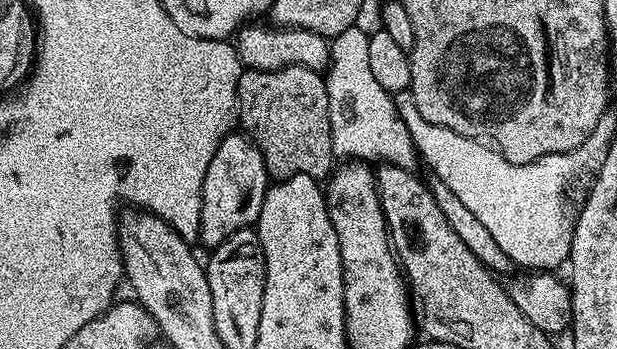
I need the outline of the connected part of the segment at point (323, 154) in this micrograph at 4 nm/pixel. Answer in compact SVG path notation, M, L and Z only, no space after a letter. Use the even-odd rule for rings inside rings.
M286 66L280 70L244 69L239 75L237 122L242 133L248 135L255 147L263 153L265 168L272 179L282 180L304 174L316 180L323 180L332 173L329 92L327 79L320 71L304 66Z

